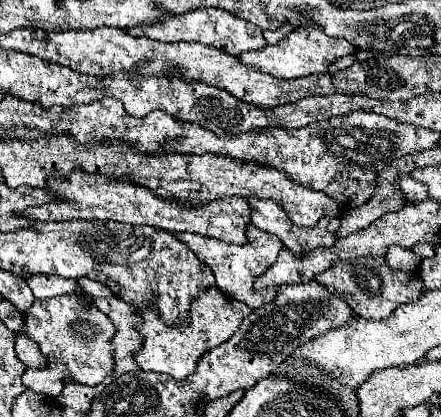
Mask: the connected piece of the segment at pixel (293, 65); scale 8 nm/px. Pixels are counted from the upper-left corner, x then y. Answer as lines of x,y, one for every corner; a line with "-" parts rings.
308,25
308,27
296,27
290,35
286,35
276,45
266,45
260,51
246,51
244,55
238,55
238,59
244,65
254,67
262,73
268,73
276,79
298,79
300,75
304,77
304,75
312,75
312,73
326,73
328,65
332,61
336,61
338,57
344,57
352,51
356,51
356,47
352,47
346,39
332,39
332,37
324,35
324,29
320,29
316,25

